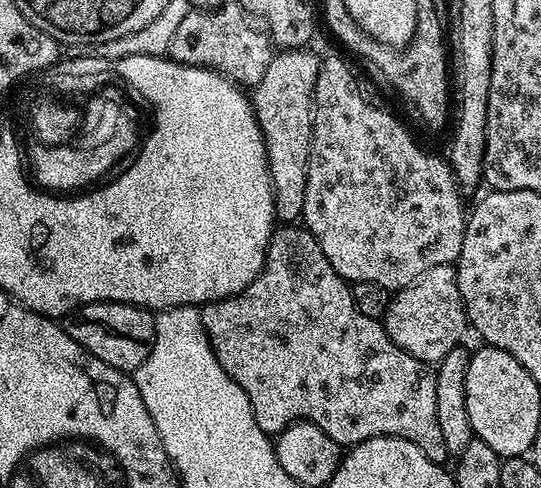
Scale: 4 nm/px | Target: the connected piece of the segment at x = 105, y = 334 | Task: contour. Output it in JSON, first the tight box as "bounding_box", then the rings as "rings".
{"bounding_box":[62,300,155,373],"rings":[[[99,300],[93,304],[84,304],[74,308],[62,318],[66,334],[78,342],[94,358],[102,358],[106,366],[114,366],[114,370],[135,373],[142,362],[150,354],[154,346],[155,315],[149,309],[139,308],[136,304],[119,304],[113,300]]]}

